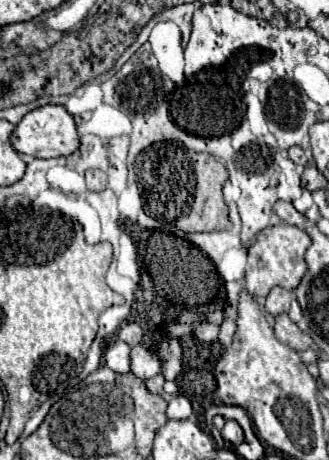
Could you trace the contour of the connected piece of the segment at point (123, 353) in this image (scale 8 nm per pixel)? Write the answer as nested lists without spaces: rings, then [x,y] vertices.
[[[112,338],[104,350],[104,362],[118,374],[130,372],[130,346],[118,338]]]

